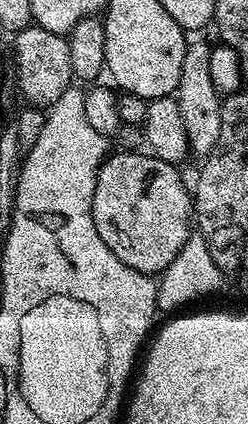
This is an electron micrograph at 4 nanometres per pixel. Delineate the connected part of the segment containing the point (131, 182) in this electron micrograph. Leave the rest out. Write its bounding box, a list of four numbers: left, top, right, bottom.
[91,150,193,277]

